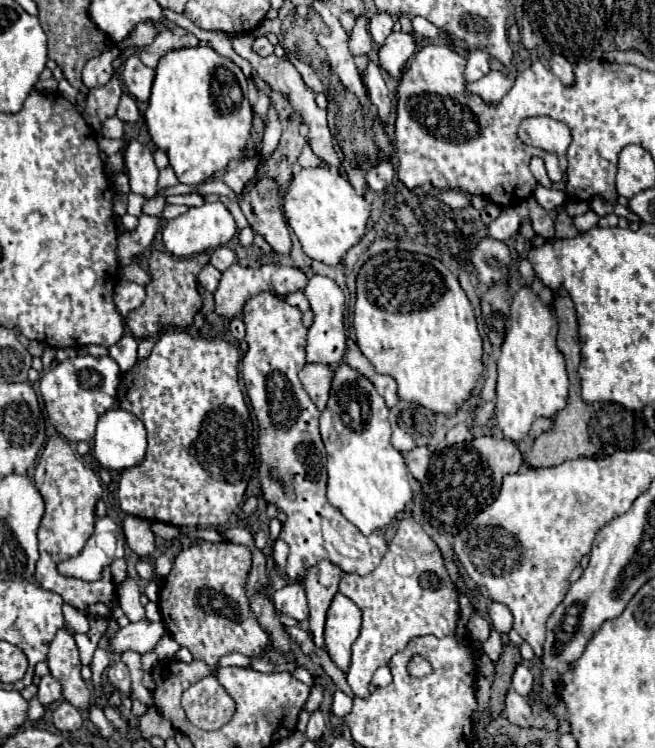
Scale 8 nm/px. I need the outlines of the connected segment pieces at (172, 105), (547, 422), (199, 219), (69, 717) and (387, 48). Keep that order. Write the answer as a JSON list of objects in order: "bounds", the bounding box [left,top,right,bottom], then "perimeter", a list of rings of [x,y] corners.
[{"bounds":[144,46,254,184],"perimeter":[[[212,46],[168,50],[160,58],[144,118],[152,142],[168,154],[170,166],[182,184],[200,184],[208,176],[224,170],[232,158],[240,156],[250,138],[252,116],[254,110],[248,102],[248,88],[242,70],[230,58],[220,56]]]},{"bounds":[529,418,552,440],"perimeter":[[[539,418],[535,420],[529,432],[529,438],[535,440],[542,432],[552,428],[552,424],[551,418]]]},{"bounds":[162,200,238,258],"perimeter":[[[218,200],[218,202],[204,202],[202,206],[190,208],[186,214],[170,220],[162,230],[162,240],[164,240],[164,246],[170,254],[188,258],[188,256],[224,246],[226,242],[230,242],[234,238],[236,232],[238,232],[238,226],[236,226],[234,216],[224,206],[224,202]]]},{"bounds":[54,702,82,732],"perimeter":[[[62,702],[54,710],[54,726],[60,732],[72,732],[82,726],[82,714],[78,708],[74,708],[70,702]]]},{"bounds":[378,32,418,78],"perimeter":[[[392,32],[384,46],[380,48],[380,56],[378,62],[380,66],[392,76],[392,78],[400,78],[400,72],[404,68],[404,64],[414,56],[418,48],[418,38],[416,34],[406,34],[406,32]]]}]

